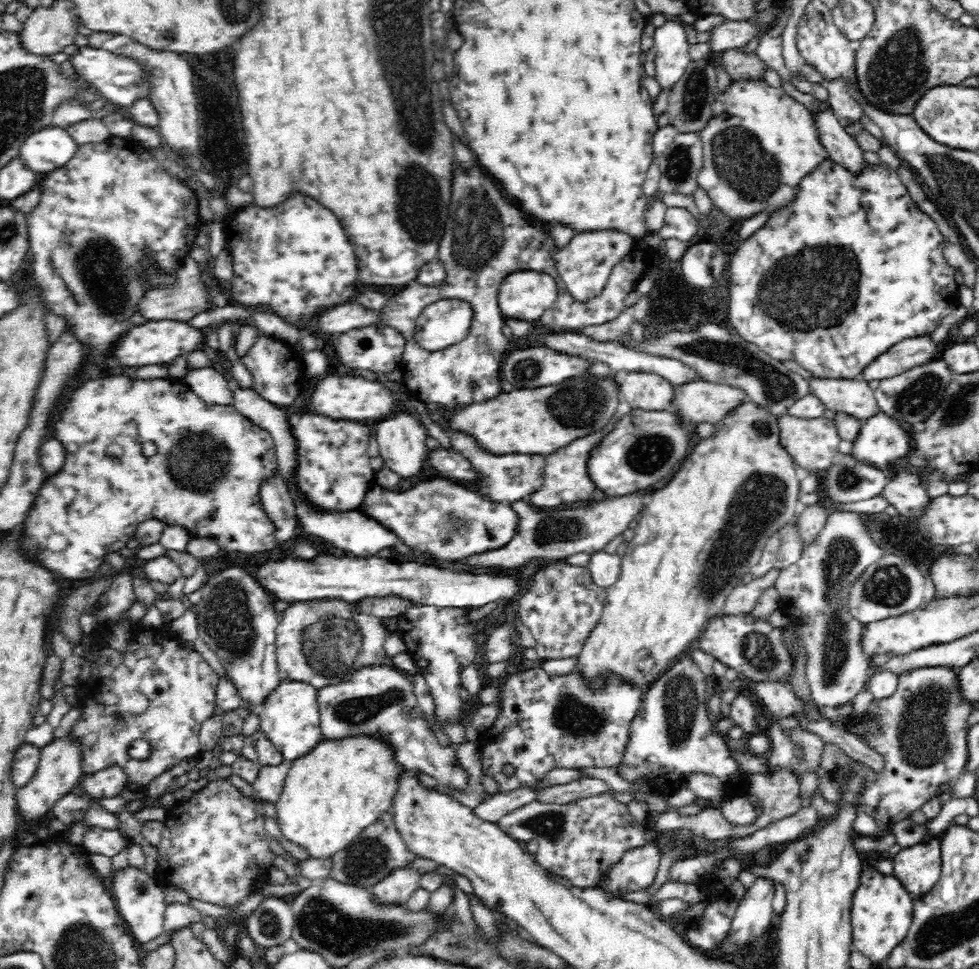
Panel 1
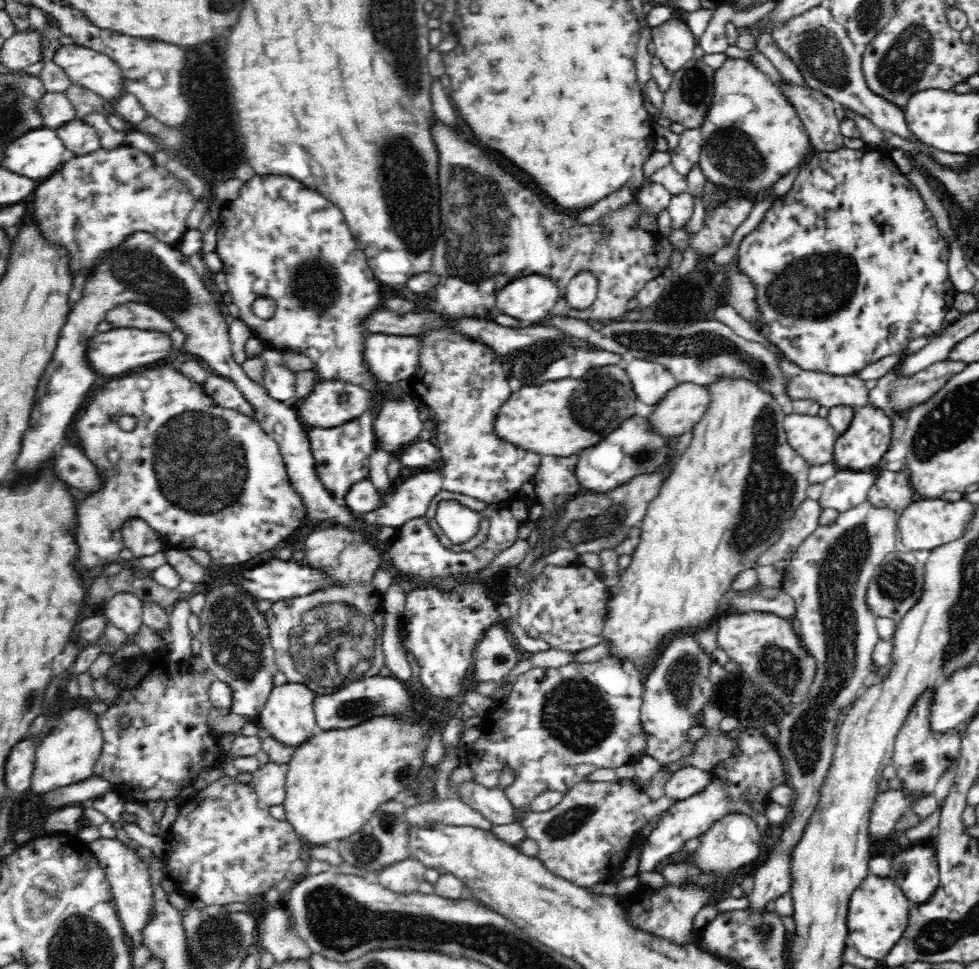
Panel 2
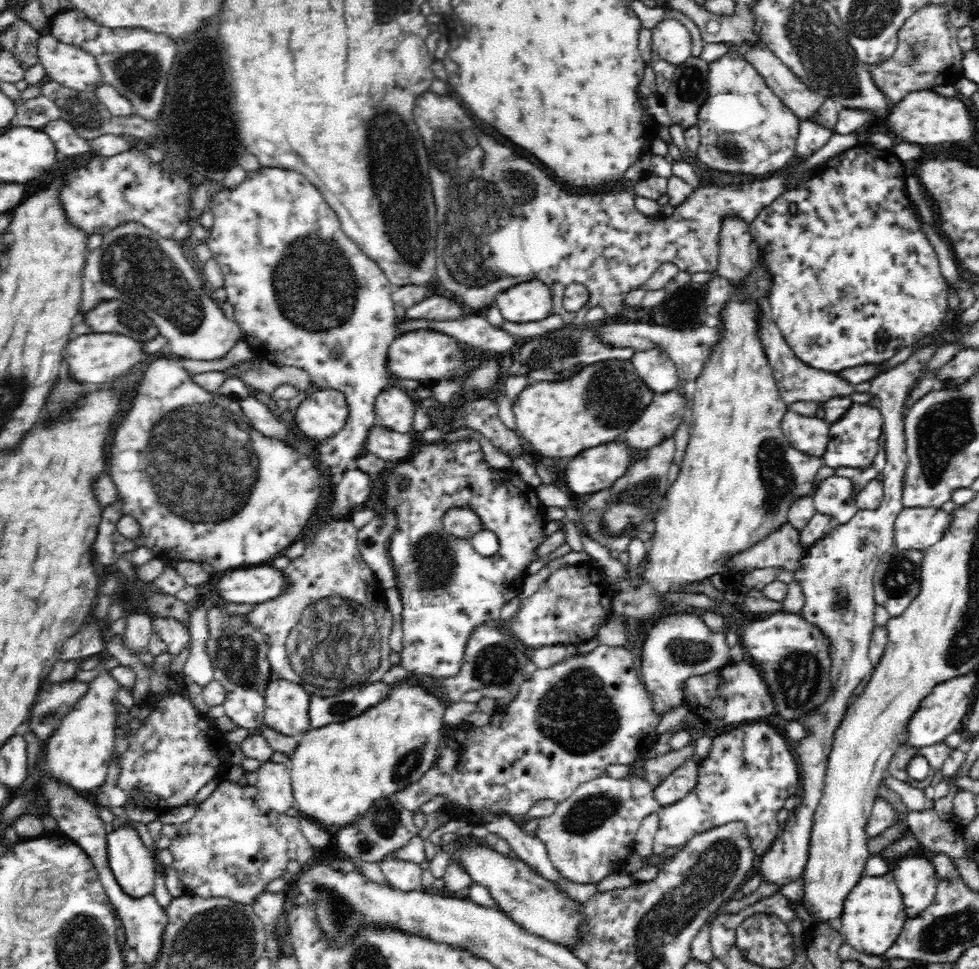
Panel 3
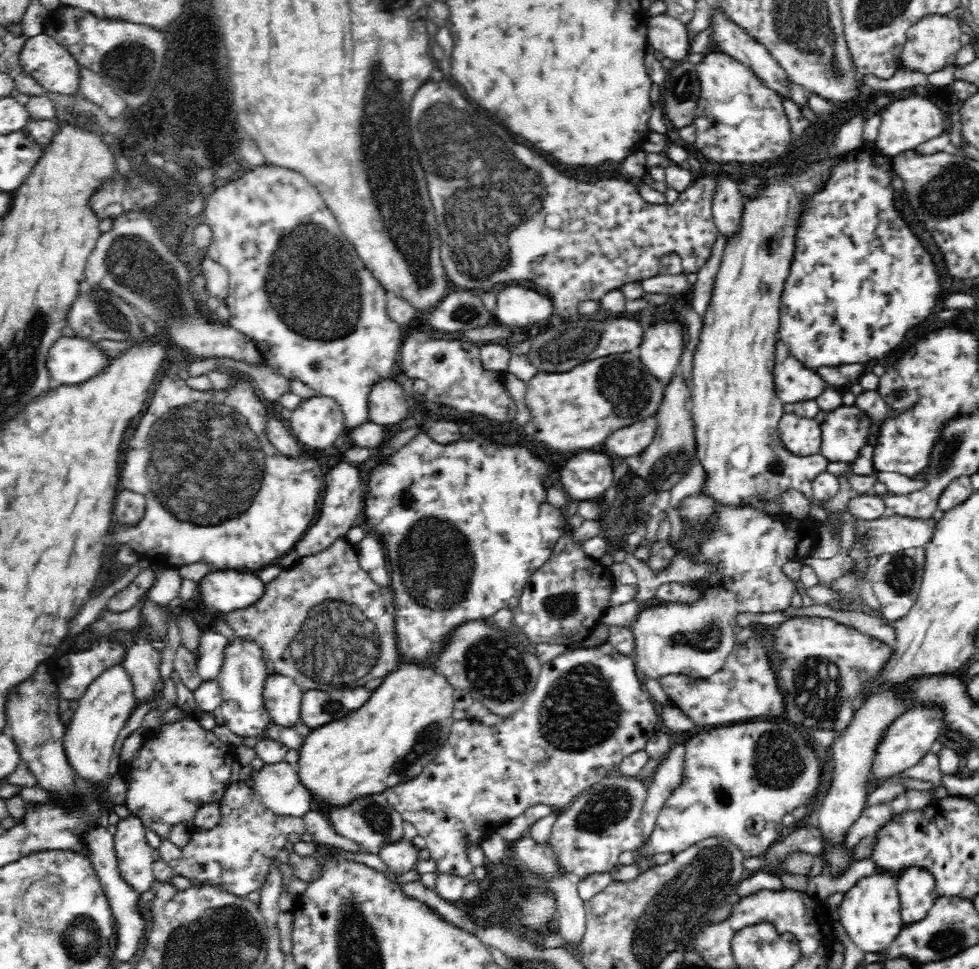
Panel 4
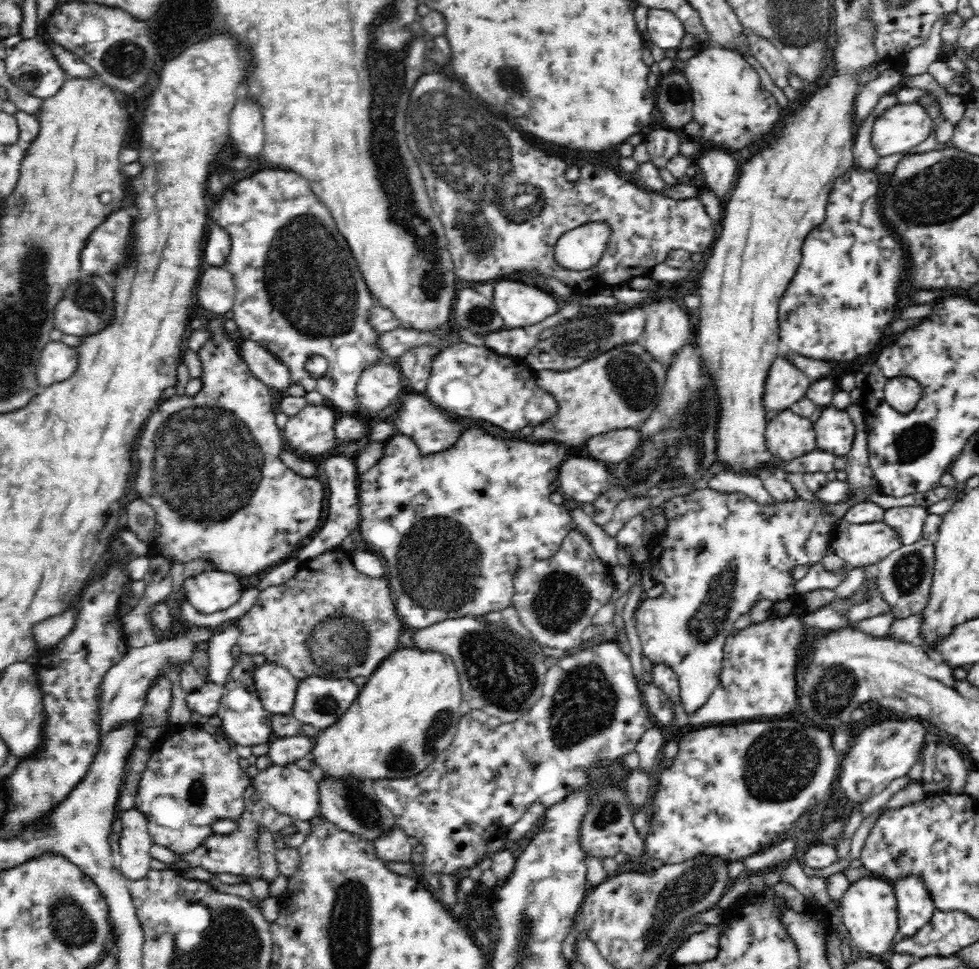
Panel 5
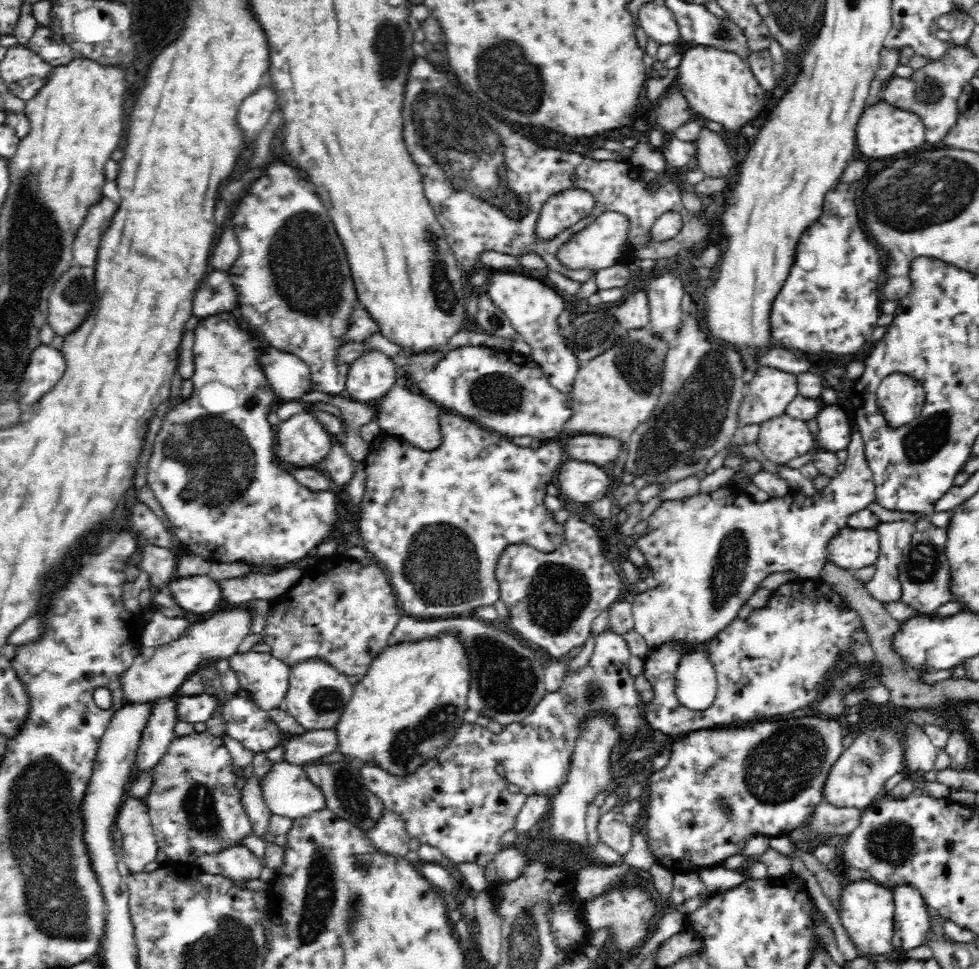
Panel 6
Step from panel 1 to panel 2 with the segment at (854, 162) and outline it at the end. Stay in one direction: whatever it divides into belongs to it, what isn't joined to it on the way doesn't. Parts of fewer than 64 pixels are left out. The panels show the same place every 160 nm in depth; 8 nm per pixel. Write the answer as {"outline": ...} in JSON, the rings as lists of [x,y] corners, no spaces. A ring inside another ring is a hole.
{"outline":[[[783,81],[781,88],[796,107],[815,152],[838,152],[846,148],[834,100],[808,86],[794,86]]]}

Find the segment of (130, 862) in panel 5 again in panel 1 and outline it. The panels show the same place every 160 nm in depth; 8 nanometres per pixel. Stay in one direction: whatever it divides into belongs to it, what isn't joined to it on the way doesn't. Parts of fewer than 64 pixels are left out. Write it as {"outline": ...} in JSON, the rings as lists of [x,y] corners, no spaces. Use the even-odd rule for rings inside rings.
{"outline":[[[132,866],[116,870],[116,878],[110,886],[111,894],[116,900],[118,912],[124,918],[128,930],[140,943],[152,942],[160,938],[163,933],[164,910],[167,902],[164,901],[164,893],[161,888],[162,881],[154,879]]]}

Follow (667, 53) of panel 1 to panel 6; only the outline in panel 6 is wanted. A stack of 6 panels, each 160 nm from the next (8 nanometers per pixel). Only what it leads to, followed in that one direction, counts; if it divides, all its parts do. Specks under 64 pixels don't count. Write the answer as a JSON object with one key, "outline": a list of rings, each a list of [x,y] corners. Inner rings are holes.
{"outline":[[[654,2],[648,3],[638,10],[637,16],[647,36],[654,38],[656,42],[673,45],[680,38],[678,21],[669,8]]]}

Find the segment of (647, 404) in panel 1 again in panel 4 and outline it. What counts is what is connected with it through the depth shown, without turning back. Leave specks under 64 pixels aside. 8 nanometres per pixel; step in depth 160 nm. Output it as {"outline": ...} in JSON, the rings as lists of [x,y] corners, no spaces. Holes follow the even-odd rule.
{"outline":[[[660,320],[654,328],[646,328],[636,355],[644,368],[664,388],[678,373],[680,355],[687,341],[683,323]]]}

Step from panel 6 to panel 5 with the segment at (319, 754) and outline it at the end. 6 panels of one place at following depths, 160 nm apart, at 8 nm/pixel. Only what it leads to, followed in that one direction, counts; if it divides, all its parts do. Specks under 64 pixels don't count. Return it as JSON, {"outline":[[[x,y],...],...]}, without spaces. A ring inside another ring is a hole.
{"outline":[[[314,736],[275,738],[268,743],[268,759],[272,765],[286,766],[310,756],[314,748]]]}

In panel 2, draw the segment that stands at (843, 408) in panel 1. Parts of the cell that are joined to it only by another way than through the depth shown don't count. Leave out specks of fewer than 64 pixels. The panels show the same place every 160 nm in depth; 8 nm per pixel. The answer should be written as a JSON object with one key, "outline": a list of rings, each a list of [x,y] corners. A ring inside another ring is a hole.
{"outline":[[[779,354],[777,358],[782,371],[788,375],[788,395],[793,399],[812,399],[826,406],[826,408],[834,408],[838,406],[848,406],[855,411],[858,408],[864,406],[870,407],[872,401],[870,401],[869,390],[866,388],[865,380],[858,375],[854,376],[834,376],[827,374],[826,372],[806,371],[796,366],[786,359],[783,354]]]}

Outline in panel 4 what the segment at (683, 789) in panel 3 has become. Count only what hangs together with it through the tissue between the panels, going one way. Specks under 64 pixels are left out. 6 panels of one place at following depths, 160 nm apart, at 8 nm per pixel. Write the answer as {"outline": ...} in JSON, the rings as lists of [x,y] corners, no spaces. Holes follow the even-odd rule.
{"outline":[[[675,744],[668,756],[669,758],[658,766],[658,770],[647,781],[648,796],[646,796],[646,804],[642,808],[641,815],[644,844],[655,830],[659,812],[664,804],[666,804],[666,800],[686,780],[687,761],[685,746]]]}

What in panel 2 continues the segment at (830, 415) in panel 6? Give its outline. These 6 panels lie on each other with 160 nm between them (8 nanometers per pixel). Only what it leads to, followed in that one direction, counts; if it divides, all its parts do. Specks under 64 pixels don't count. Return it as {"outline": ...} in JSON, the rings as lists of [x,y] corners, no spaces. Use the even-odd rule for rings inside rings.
{"outline":[[[872,406],[858,408],[854,414],[852,424],[848,426],[844,434],[838,436],[834,446],[834,462],[839,468],[861,469],[868,466],[876,466],[881,463],[884,454],[891,449],[892,445],[892,417],[882,409]]]}

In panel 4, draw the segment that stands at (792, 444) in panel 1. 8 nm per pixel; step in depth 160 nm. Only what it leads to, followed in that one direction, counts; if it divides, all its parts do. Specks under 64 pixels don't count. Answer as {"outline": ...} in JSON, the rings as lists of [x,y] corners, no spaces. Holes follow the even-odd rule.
{"outline":[[[786,413],[780,418],[778,434],[784,446],[795,456],[807,457],[821,452],[821,424],[810,417]]]}

